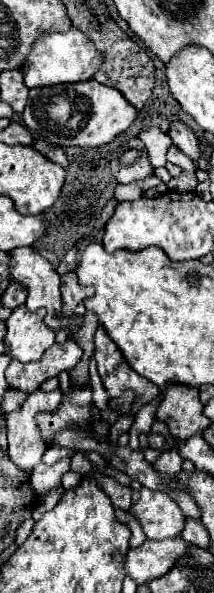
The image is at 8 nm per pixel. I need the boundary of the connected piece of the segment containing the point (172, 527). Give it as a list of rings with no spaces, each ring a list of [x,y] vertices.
[[[142,487],[140,499],[132,505],[130,513],[134,513],[146,533],[148,539],[170,539],[178,537],[184,529],[186,515],[178,507],[178,503],[162,491],[152,491]]]

